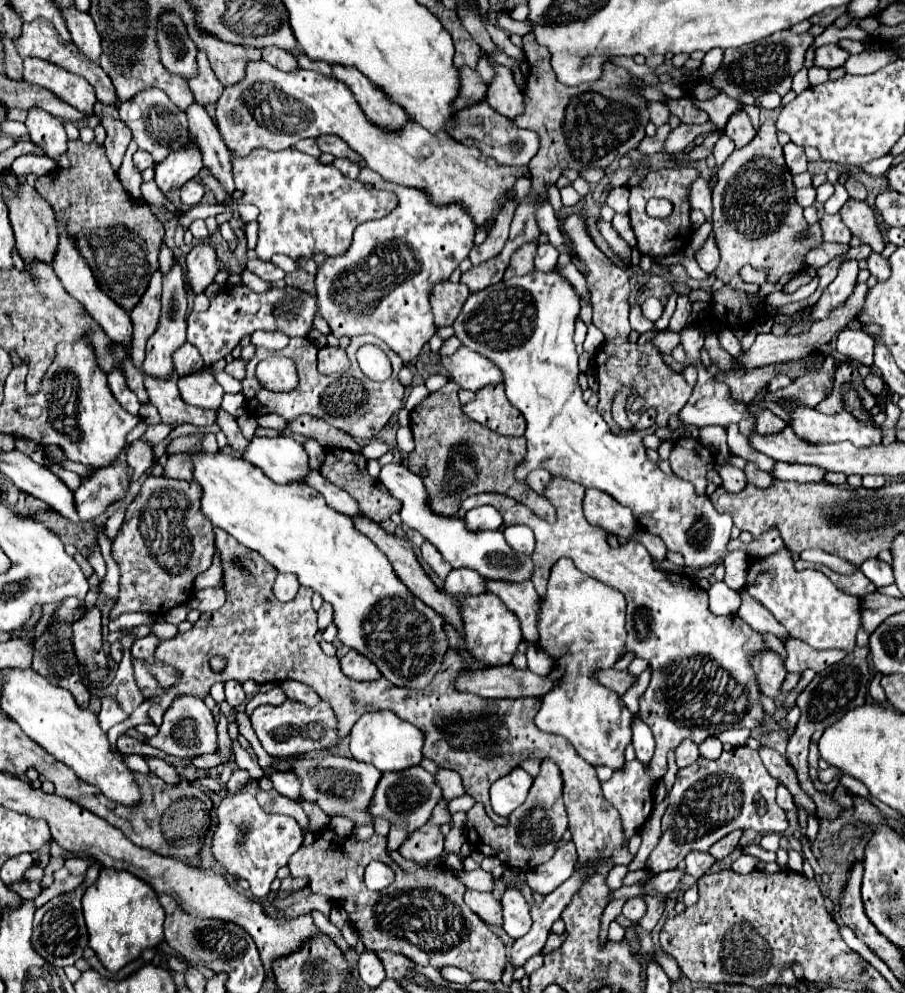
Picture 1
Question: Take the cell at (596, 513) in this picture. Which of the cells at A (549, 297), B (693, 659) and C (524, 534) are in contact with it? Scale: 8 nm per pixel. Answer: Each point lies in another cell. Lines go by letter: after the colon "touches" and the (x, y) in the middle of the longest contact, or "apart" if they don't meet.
A: touches (618, 502)
B: touches (586, 517)
C: apart

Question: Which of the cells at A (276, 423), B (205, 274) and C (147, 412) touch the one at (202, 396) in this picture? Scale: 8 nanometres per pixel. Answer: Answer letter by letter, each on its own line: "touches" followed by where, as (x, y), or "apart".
A: apart
B: apart
C: apart

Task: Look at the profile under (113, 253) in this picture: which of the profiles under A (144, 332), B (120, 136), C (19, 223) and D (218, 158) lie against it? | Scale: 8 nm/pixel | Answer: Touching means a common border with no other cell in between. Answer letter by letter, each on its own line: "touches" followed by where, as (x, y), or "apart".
A: touches (145, 290)
B: touches (108, 160)
C: touches (47, 203)
D: apart

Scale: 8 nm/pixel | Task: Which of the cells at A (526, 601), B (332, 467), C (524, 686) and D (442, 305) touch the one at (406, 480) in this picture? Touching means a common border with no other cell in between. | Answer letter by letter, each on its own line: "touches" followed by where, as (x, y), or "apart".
A: touches (507, 581)
B: touches (388, 491)
C: apart
D: apart

